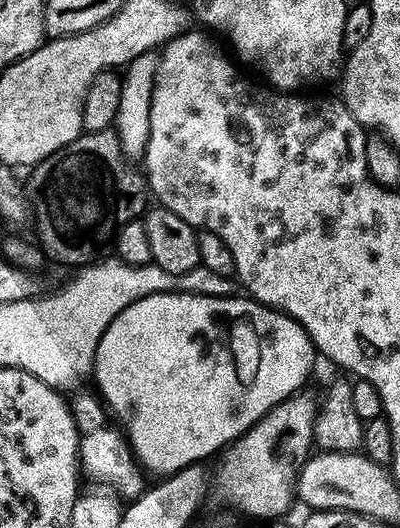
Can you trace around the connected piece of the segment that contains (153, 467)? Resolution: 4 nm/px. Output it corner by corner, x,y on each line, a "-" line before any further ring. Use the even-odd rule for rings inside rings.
156,292
126,306
102,334
94,363
97,388
95,391
106,405
107,411
122,425
128,445
132,447
133,456
149,473
157,472
157,477
163,478
191,464
207,461
207,456
215,457
242,433
253,428
270,409
297,395
303,389
300,387
307,382
308,371
311,370
315,360
318,360
316,347
297,320
290,318
285,312
279,312
276,308
267,308
265,304
258,303
247,294
214,297
192,292

